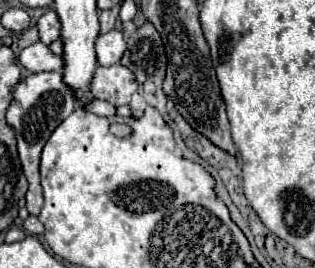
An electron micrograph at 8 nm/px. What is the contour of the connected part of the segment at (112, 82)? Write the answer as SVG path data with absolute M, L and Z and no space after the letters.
M122 64L98 66L98 70L94 70L94 82L90 84L90 90L94 98L122 106L130 104L132 94L138 90L138 82L134 72Z

